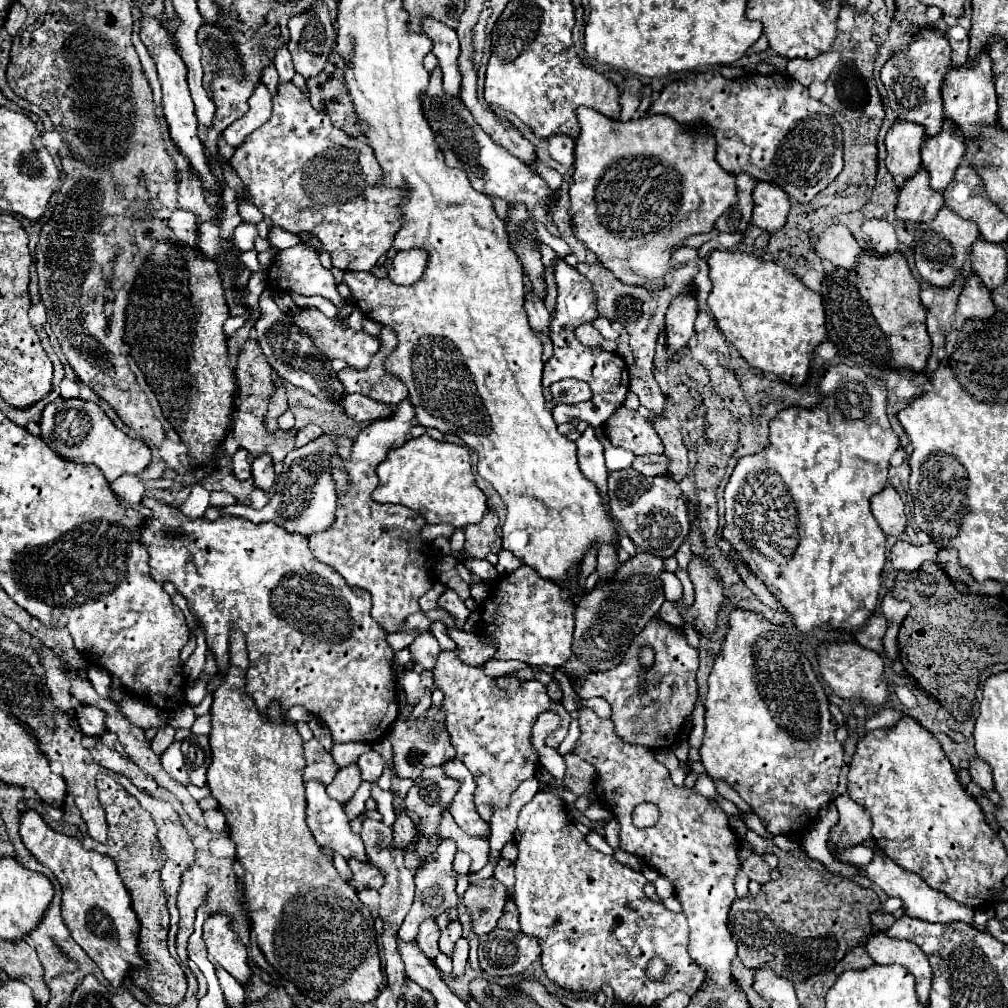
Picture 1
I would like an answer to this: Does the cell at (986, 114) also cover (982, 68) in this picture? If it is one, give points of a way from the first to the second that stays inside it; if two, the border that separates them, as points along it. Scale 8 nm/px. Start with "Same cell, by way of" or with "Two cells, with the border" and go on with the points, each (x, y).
Same cell, by way of (975, 93)

